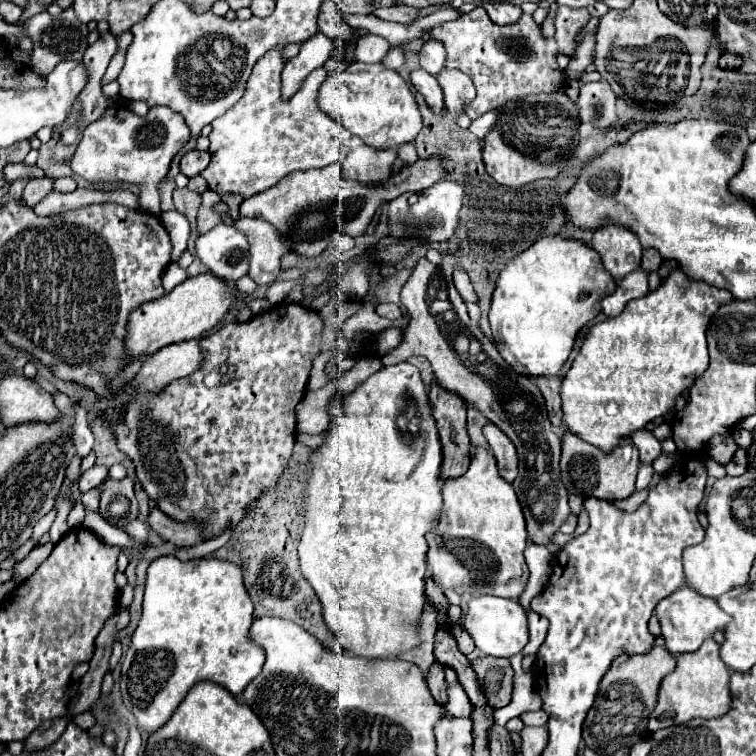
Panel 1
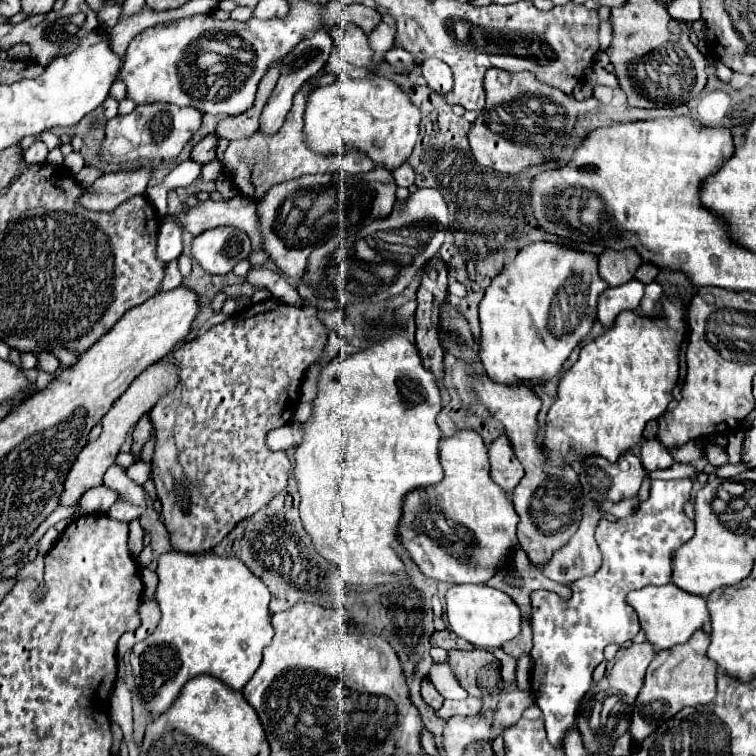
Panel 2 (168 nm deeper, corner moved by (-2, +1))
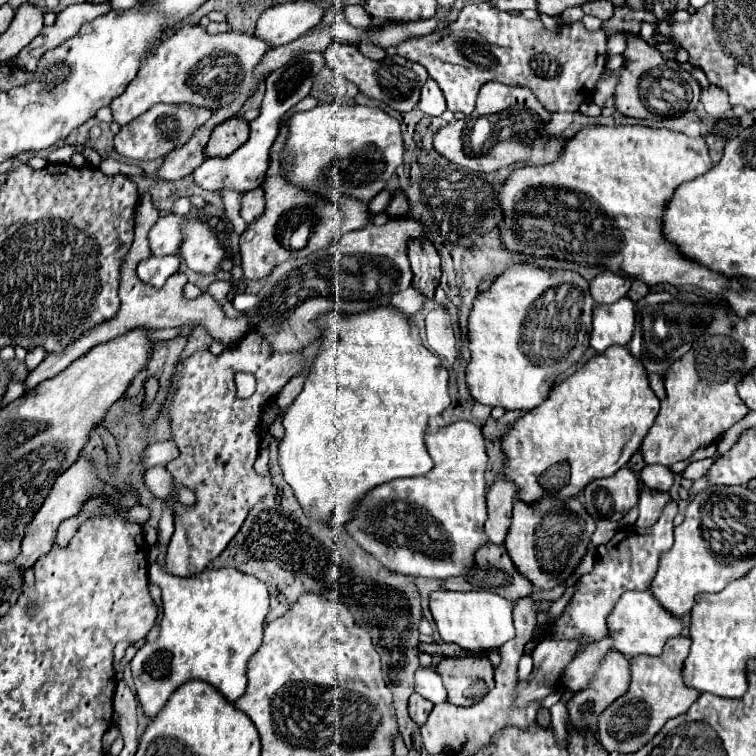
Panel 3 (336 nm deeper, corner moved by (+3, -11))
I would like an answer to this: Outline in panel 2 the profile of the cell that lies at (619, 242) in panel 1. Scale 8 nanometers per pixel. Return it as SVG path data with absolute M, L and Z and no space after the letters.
M634 248L604 250L600 254L600 276L610 286L620 286L634 278L640 264L642 258Z

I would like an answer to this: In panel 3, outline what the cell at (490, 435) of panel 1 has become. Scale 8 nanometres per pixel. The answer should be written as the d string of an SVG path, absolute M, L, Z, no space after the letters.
M499 476L487 494L487 522L483 530L491 544L505 542L511 524L513 500L515 500L513 484L509 484L509 480Z

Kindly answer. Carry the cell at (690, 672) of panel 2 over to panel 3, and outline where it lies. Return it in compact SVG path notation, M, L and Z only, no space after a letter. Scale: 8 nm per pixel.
M675 636L665 642L661 656L633 656L631 658L631 682L629 690L619 696L613 704L605 708L599 716L599 742L607 752L617 750L619 754L637 752L643 744L653 740L653 736L665 726L669 718L675 718L689 710L697 700L699 692L685 688L681 682L681 668L685 656L689 654L689 638Z

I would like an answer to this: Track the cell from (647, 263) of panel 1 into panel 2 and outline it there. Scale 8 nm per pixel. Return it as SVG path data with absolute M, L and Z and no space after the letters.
M644 262L644 264L636 270L636 278L638 278L640 282L644 282L644 284L654 282L656 274L658 274L658 268L656 268L654 264L648 264L648 262Z

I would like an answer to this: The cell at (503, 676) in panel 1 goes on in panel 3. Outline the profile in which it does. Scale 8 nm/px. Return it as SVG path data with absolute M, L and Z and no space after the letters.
M449 656L437 664L447 690L447 702L471 706L493 688L493 666L487 658Z

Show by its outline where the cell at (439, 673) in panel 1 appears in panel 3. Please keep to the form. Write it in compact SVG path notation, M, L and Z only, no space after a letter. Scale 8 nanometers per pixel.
M413 694L413 696L409 698L409 714L411 714L411 720L413 720L417 726L423 726L423 724L425 724L431 708L433 708L433 704L429 704L429 700L425 700L423 696Z

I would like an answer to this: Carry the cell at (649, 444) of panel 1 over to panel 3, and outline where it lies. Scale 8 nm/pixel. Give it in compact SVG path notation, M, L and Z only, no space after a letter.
M645 466L639 476L651 490L669 492L669 488L673 486L673 472L667 466Z

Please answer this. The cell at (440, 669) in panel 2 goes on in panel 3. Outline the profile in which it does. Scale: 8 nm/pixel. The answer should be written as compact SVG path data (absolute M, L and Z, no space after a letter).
M429 666L429 668L419 668L417 672L423 672L415 682L417 694L421 694L423 698L427 698L433 704L445 702L445 688L441 682L441 676L437 676L437 670L433 666Z

